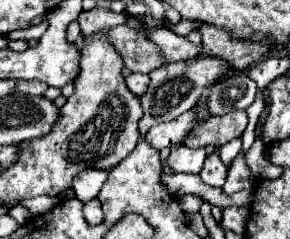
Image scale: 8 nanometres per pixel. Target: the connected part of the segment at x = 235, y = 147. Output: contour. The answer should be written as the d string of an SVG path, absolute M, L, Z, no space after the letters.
M241 138L227 142L225 146L221 146L221 148L217 150L217 154L219 154L219 160L229 168L231 162L233 162L233 158L239 154L239 150L241 150Z

